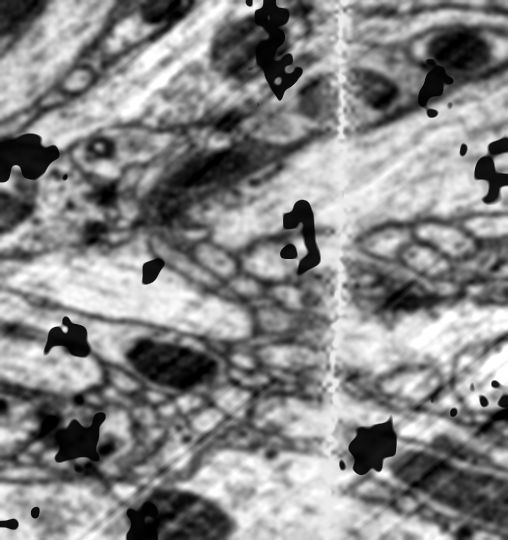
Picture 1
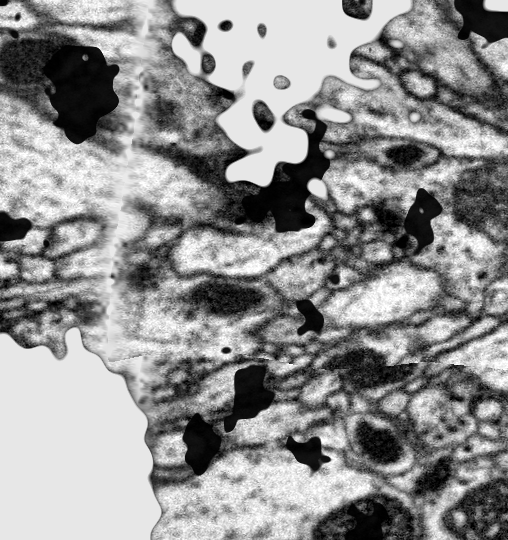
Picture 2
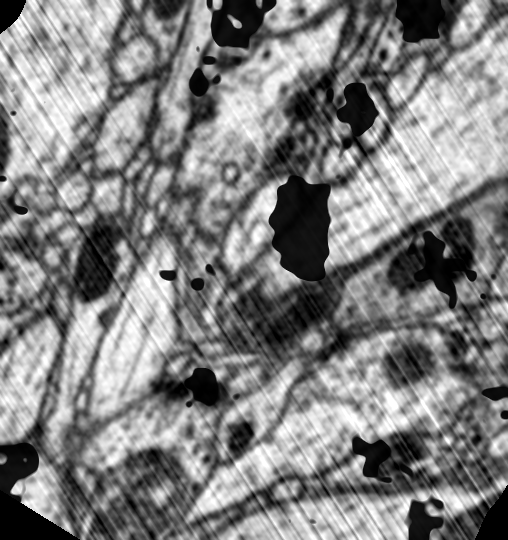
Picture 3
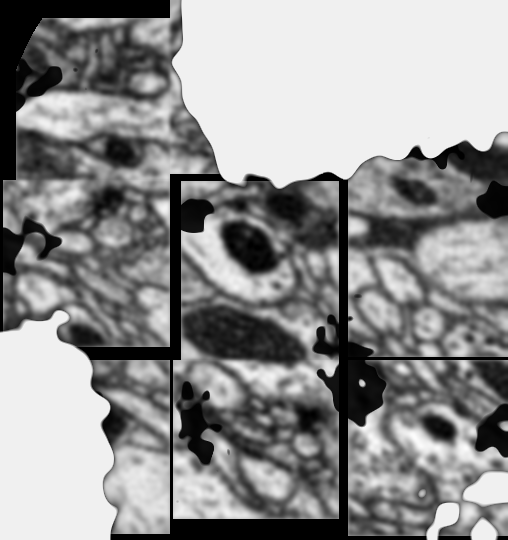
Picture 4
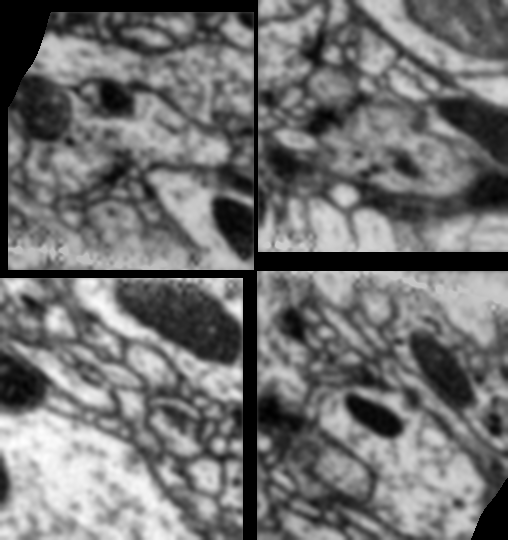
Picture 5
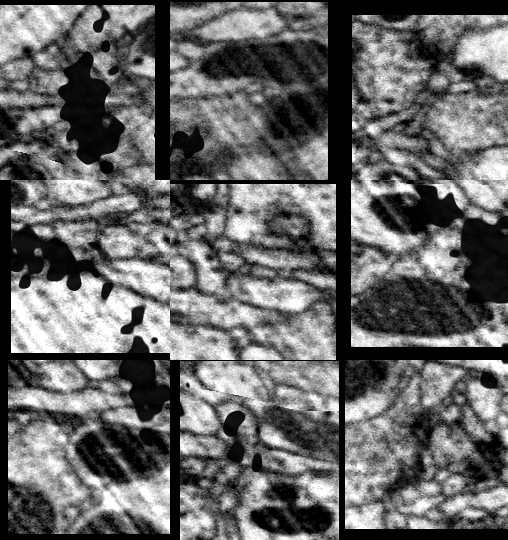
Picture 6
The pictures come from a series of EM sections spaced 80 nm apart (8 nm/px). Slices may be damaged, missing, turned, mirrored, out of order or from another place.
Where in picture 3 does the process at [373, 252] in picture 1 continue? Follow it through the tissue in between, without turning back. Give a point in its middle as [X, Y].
[337, 162]

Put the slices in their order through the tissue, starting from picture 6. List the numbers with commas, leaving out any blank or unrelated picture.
6, 5, 4, 2, 3, 1

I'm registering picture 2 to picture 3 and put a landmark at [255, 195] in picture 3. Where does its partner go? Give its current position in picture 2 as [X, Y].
[193, 283]

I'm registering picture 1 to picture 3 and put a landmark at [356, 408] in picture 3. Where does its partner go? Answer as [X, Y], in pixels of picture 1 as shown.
[181, 65]

